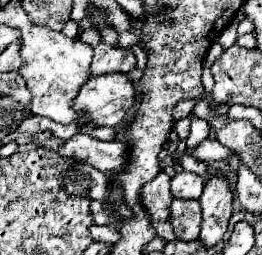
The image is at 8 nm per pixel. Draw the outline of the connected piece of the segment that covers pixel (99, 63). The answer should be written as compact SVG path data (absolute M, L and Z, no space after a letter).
M89 28L85 30L81 36L81 40L87 40L89 46L93 46L95 56L93 56L93 74L107 74L107 72L131 72L135 70L137 58L131 50L123 50L123 48L113 48L109 44L105 44L99 36L97 30Z

